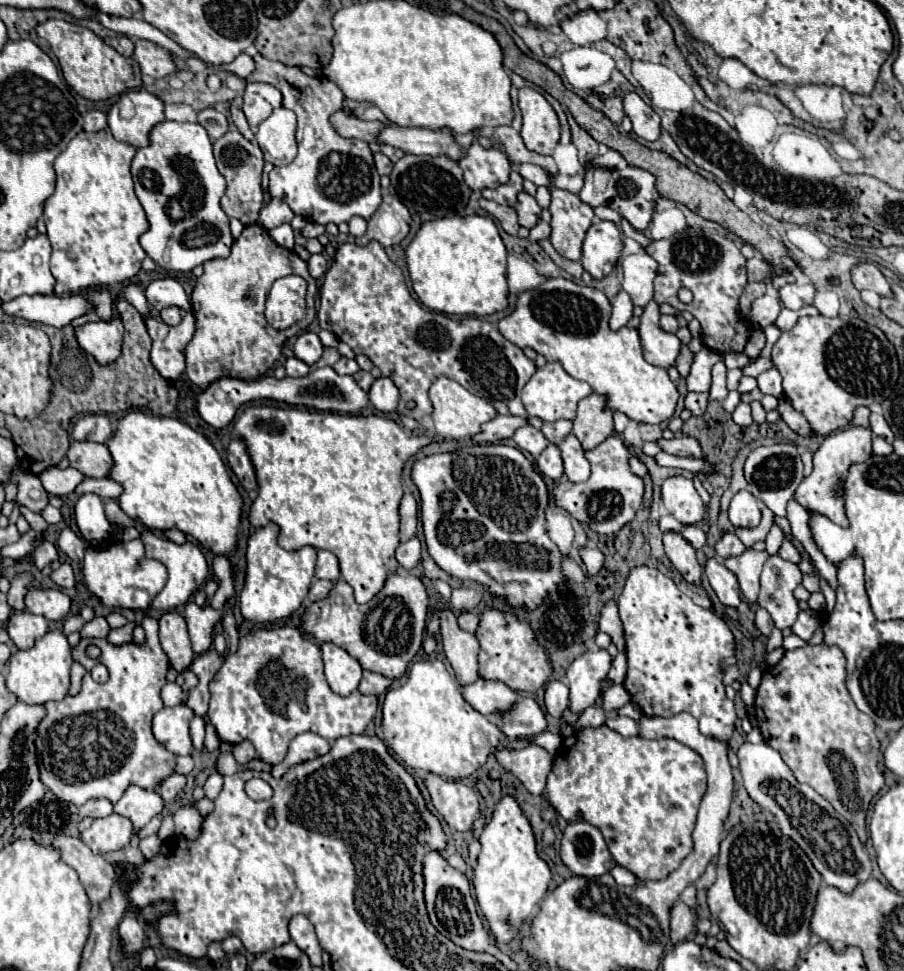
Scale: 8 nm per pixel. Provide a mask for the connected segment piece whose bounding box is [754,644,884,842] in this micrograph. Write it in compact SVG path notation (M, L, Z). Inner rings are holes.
M806 644L802 648L784 652L782 660L764 672L756 690L754 710L764 740L776 748L776 752L780 752L796 780L812 786L820 796L824 796L836 808L836 812L854 826L858 838L866 842L866 812L872 798L884 786L884 776L878 768L880 742L876 738L872 718L856 708L846 690L844 664L846 658L836 646Z

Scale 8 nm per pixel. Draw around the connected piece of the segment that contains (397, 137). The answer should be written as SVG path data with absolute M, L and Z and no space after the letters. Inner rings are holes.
M386 126L378 140L382 144L396 146L406 154L446 154L452 160L460 160L464 150L452 140L450 130L426 130L426 128L400 128L400 126Z

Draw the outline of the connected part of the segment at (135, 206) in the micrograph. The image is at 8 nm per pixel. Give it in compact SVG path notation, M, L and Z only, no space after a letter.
M108 128L100 132L80 132L68 148L56 158L56 192L44 202L42 218L48 228L48 238L52 244L50 270L56 278L56 294L78 292L84 288L98 288L132 278L146 254L138 242L140 234L148 230L144 210L134 194L134 182L130 176L130 160L136 154L136 148L124 144L112 136Z

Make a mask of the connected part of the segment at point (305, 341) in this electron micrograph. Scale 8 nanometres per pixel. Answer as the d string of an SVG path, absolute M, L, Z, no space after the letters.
M302 332L294 342L294 356L300 358L302 362L306 362L308 366L312 366L320 360L322 350L324 350L324 346L322 346L318 334L314 334L314 332Z

